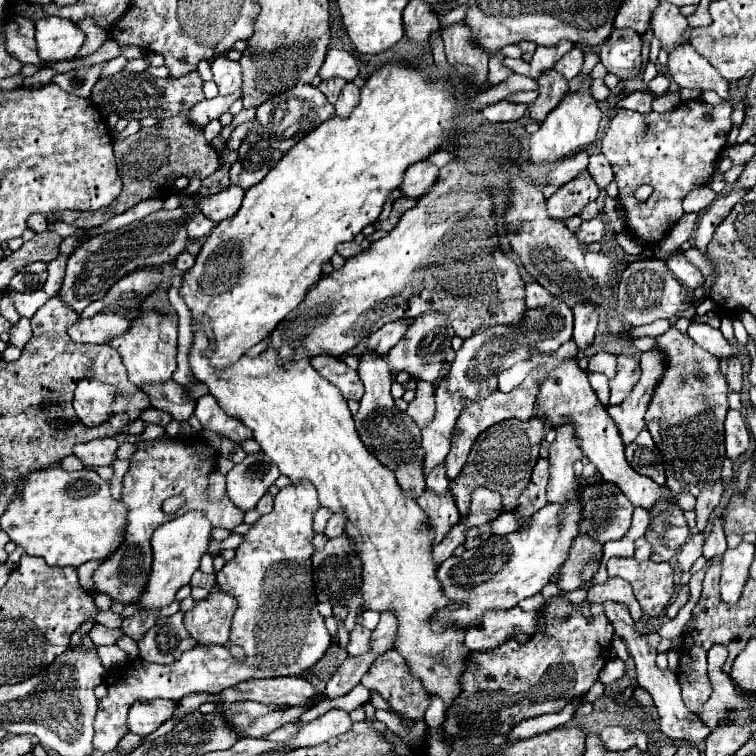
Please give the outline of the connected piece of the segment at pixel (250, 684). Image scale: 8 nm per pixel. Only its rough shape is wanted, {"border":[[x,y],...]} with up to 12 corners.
{"border":[[298,678],[248,680],[220,694],[192,694],[174,712],[182,719],[202,702],[300,706],[318,696]]}

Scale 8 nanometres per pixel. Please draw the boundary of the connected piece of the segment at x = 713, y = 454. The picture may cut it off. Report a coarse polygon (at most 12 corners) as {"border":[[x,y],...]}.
{"border":[[670,328],[670,368],[646,428],[666,486],[720,480],[728,382],[716,356]]}

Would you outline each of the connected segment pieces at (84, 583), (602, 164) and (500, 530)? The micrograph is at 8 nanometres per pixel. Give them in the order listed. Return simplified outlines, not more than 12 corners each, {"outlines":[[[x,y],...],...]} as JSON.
{"outlines":[[[104,560],[78,566],[80,586],[92,594],[92,574]],[[604,154],[590,156],[588,172],[600,188],[614,178]],[[503,512],[492,522],[492,534],[518,529],[515,512]]]}

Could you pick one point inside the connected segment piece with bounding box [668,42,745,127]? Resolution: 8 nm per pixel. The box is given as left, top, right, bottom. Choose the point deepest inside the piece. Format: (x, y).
(685, 65)

